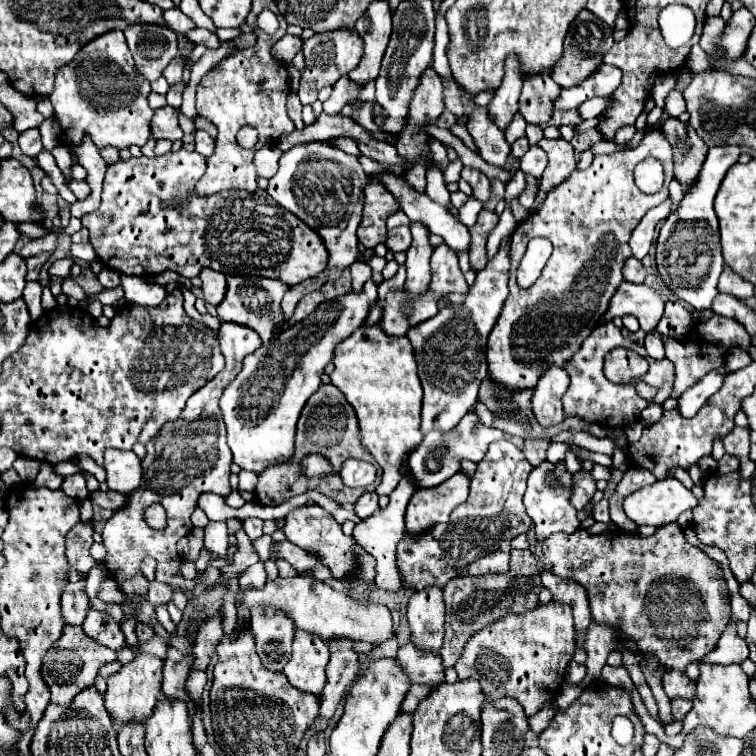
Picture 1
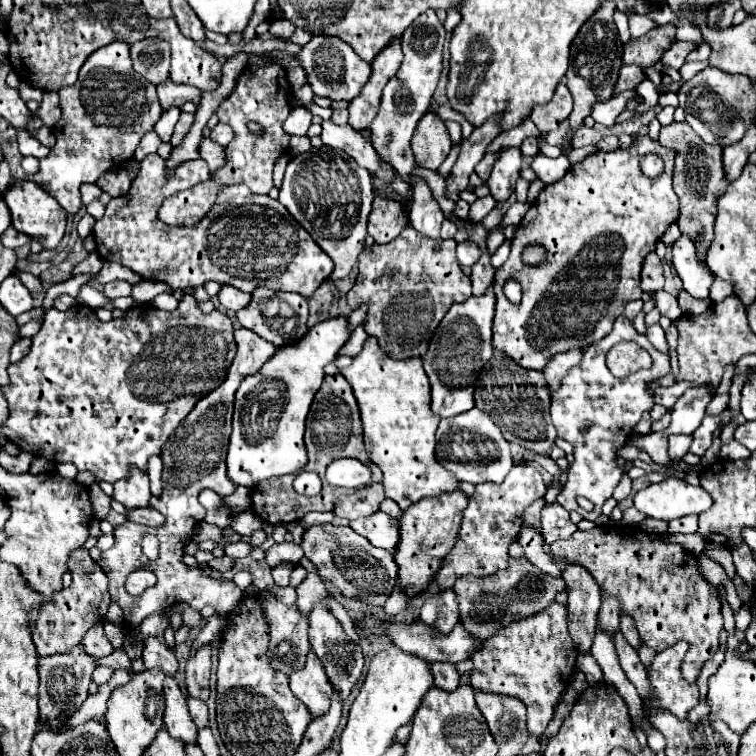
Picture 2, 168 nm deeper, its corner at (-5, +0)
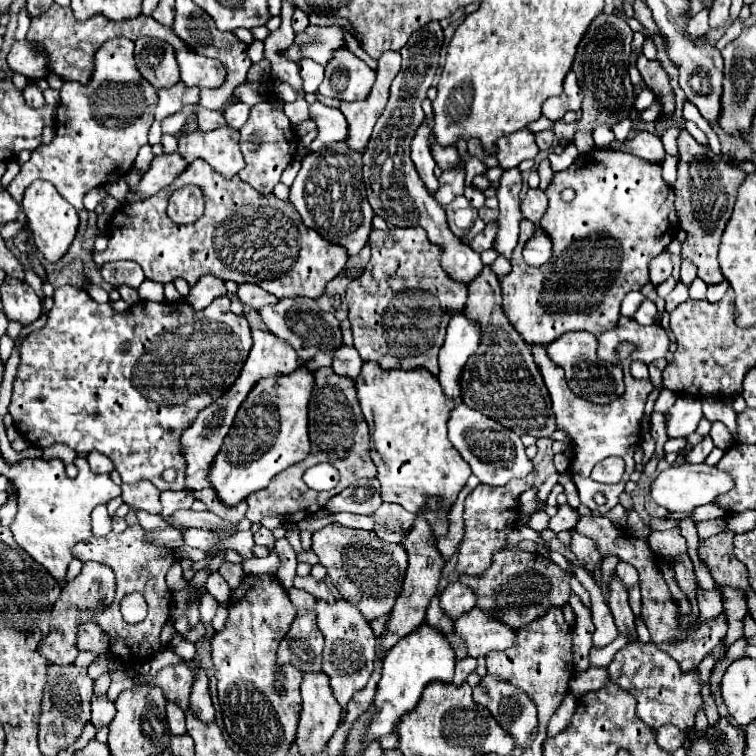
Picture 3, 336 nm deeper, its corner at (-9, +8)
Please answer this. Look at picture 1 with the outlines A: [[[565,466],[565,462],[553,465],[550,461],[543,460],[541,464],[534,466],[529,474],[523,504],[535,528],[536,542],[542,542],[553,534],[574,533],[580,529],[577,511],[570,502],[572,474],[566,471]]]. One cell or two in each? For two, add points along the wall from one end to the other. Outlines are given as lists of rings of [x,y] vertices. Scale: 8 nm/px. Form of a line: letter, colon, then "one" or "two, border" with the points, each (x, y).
A: one

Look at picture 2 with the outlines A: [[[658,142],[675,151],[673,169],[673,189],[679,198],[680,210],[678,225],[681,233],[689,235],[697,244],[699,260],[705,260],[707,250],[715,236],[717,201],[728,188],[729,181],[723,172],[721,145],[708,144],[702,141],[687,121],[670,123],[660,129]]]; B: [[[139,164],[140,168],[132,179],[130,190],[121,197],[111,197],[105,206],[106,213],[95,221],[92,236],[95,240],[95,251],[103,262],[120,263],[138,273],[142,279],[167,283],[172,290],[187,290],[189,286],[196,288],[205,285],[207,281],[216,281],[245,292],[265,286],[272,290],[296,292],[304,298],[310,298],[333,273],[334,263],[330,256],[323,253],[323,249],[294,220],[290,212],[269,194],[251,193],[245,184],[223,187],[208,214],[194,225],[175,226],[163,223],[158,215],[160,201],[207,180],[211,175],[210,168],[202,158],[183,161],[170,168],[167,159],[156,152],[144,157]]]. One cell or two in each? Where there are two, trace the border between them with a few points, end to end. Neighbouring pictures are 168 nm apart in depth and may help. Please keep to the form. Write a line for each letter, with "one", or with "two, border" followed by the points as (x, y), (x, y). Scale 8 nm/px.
A: one
B: one

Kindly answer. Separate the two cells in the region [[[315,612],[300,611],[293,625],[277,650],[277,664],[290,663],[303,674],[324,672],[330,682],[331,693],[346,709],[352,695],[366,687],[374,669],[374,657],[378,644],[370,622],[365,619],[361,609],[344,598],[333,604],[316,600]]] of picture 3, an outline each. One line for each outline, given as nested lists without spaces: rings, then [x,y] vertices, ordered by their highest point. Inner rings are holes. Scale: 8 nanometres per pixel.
[[[344,598],[336,600],[333,604],[316,600],[315,612],[318,628],[322,630],[325,638],[325,647],[322,652],[323,672],[330,682],[331,693],[340,704],[341,709],[346,709],[352,695],[366,687],[374,669],[374,657],[378,644],[370,622],[365,619],[361,609]]]
[[[300,611],[277,650],[277,664],[290,663],[303,674],[323,672],[325,638],[318,628],[316,612]]]

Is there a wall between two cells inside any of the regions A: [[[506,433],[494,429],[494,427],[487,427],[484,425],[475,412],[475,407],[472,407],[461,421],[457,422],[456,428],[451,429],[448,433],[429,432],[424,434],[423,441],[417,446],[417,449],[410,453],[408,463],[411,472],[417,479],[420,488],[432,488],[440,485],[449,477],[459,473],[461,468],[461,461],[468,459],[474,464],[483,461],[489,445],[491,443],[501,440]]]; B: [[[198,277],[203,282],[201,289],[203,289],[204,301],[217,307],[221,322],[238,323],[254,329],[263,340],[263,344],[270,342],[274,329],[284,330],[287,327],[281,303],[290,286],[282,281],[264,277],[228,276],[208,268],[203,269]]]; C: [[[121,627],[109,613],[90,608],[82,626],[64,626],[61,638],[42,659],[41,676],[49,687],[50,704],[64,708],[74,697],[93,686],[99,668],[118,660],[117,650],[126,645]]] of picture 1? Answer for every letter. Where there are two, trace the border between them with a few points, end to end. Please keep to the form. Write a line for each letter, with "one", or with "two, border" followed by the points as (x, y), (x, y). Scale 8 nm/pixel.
A: one
B: two, border (228, 276), (226, 293), (217, 307)
C: two, border (82, 626), (82, 630), (97, 643), (115, 652)

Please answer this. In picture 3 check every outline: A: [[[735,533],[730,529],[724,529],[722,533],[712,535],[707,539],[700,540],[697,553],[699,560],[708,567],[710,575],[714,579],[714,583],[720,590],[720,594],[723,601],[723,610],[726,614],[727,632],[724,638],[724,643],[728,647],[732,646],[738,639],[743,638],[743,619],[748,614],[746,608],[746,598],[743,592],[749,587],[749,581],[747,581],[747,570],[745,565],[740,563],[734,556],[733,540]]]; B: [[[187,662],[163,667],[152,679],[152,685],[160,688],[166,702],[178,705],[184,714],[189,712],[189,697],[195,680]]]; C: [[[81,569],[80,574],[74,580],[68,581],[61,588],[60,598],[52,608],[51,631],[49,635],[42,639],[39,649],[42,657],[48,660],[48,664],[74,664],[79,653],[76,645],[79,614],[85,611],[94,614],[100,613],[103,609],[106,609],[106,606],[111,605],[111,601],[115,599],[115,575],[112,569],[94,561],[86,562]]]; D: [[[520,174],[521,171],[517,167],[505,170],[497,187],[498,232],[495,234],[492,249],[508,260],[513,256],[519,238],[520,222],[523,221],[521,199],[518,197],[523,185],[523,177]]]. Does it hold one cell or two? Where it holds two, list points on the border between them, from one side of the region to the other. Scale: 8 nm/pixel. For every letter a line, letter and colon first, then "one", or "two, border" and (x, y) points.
A: two, border (719, 588), (727, 584), (738, 588), (742, 592)
B: one
C: one
D: one

